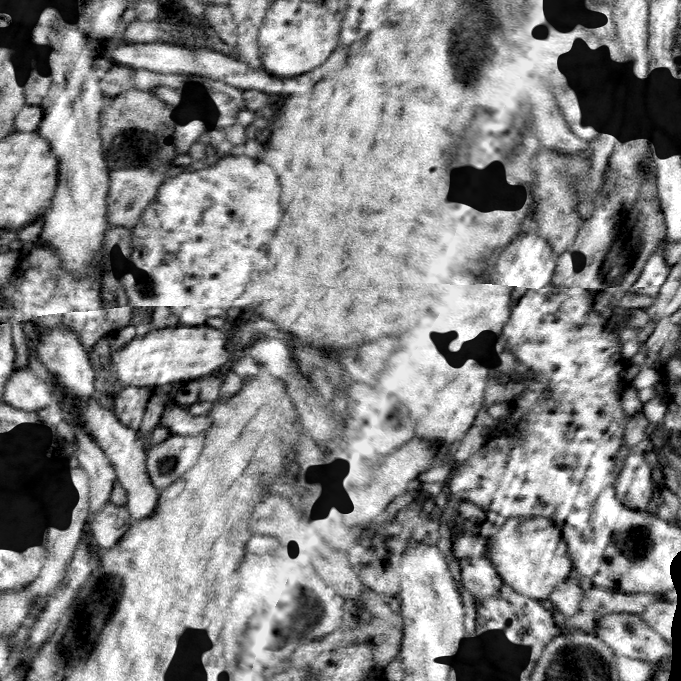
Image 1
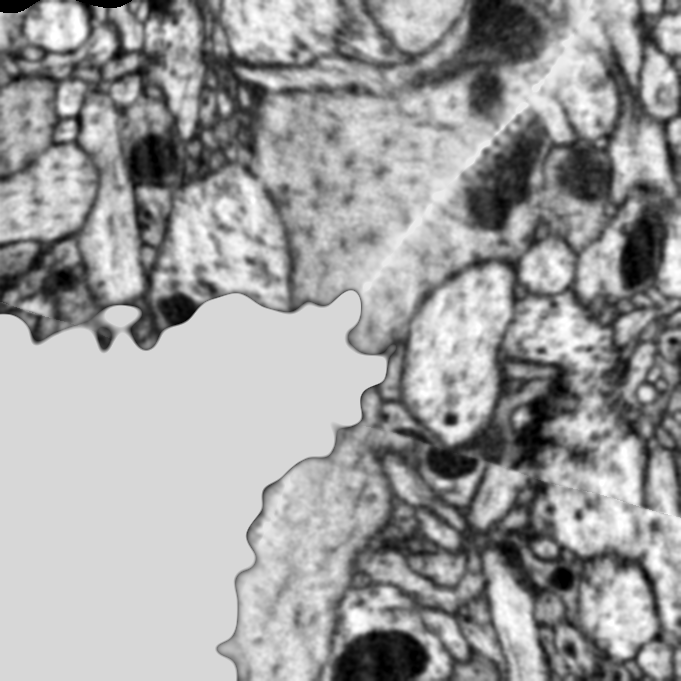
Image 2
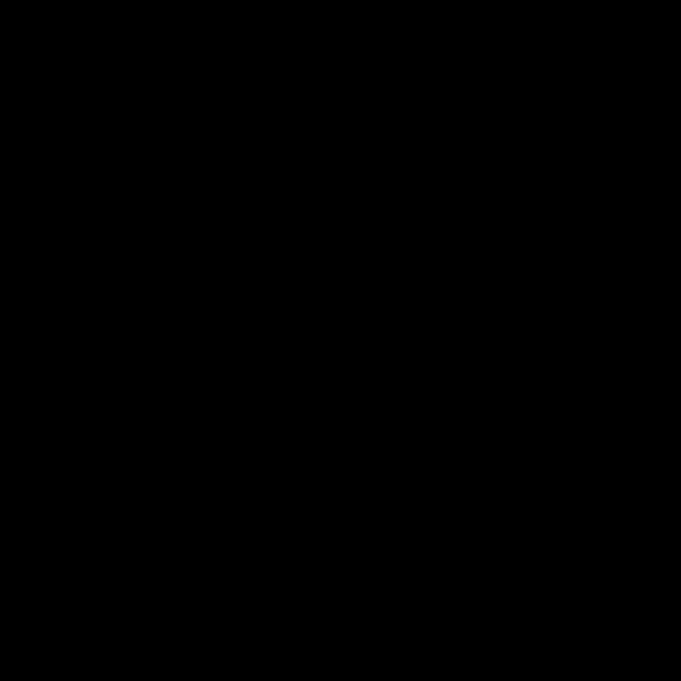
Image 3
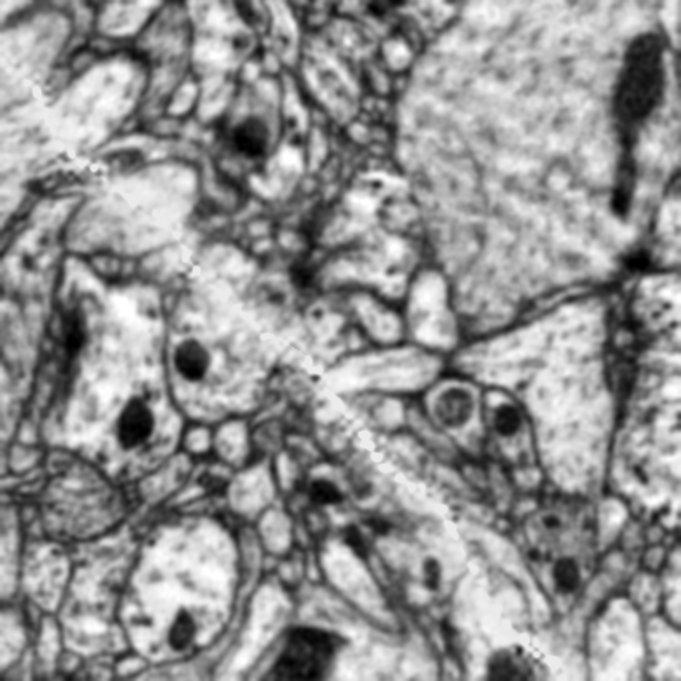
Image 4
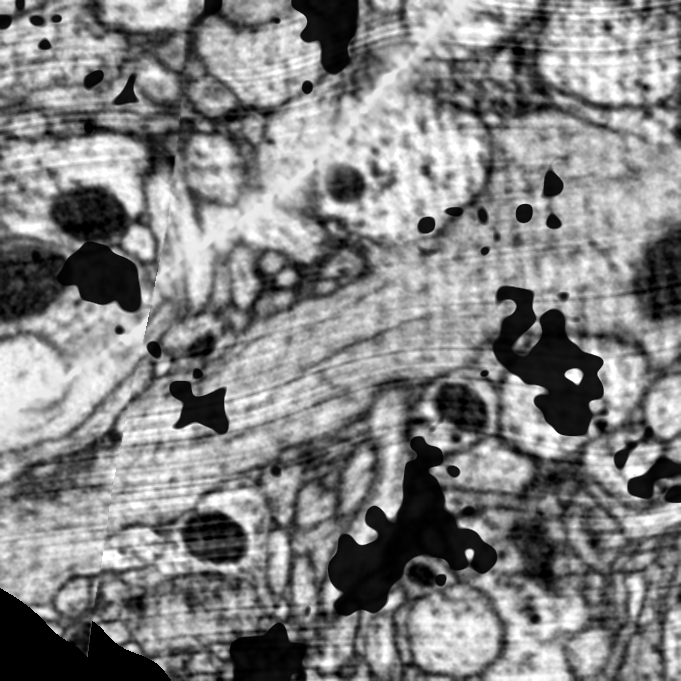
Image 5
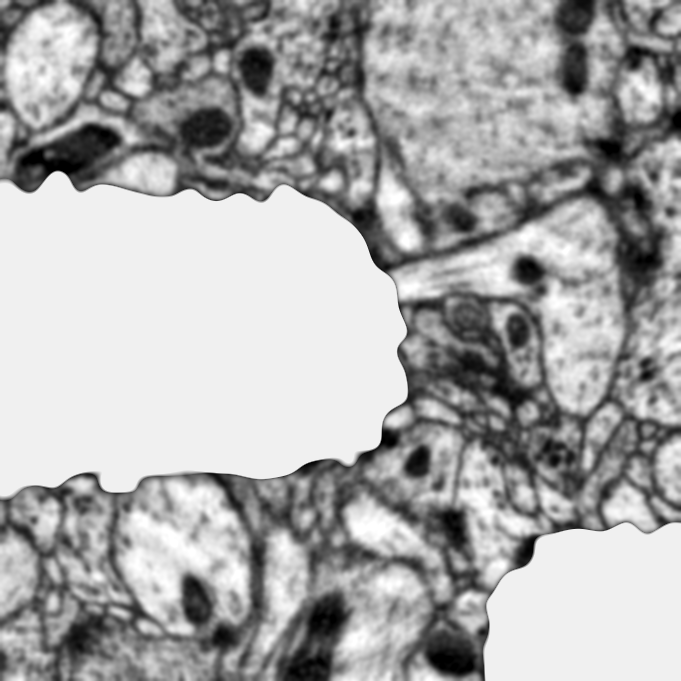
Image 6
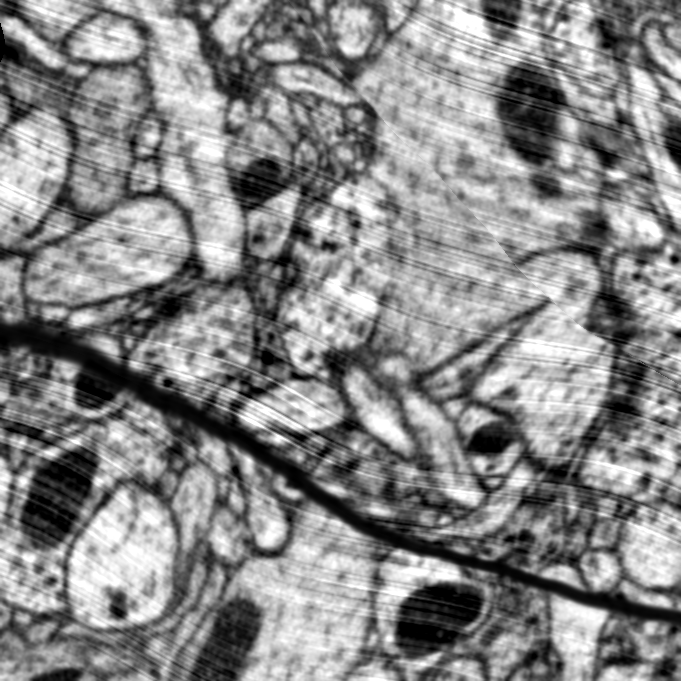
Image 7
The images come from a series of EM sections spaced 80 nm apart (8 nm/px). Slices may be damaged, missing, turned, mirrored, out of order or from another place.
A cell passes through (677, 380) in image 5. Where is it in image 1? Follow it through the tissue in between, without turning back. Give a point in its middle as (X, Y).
(525, 269)

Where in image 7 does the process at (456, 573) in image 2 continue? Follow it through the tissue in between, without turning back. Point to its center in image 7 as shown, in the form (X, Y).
(483, 523)

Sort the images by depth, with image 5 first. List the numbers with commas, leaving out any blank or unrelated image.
5, 2, 1, 7, 4, 6

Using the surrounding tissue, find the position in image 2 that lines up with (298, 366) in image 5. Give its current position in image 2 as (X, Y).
(328, 489)

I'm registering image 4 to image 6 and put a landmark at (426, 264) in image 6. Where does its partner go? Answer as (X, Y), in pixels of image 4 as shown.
(438, 352)

